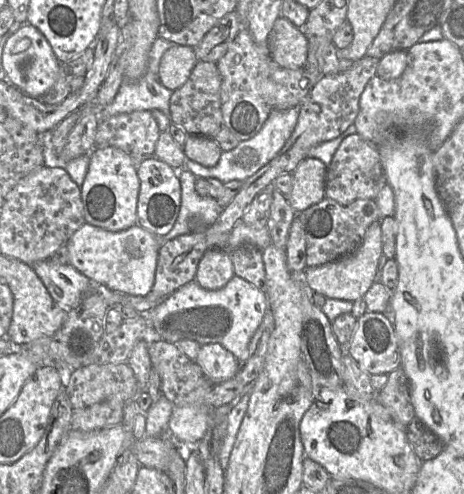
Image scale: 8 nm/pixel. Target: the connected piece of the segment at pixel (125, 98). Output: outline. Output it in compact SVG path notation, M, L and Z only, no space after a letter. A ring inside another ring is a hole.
M157 37L149 52L144 75L136 80L124 77L112 102L98 110L98 117L107 119L117 114L157 109L170 119L169 103L173 91L159 82L158 73L163 54L173 45L173 42Z

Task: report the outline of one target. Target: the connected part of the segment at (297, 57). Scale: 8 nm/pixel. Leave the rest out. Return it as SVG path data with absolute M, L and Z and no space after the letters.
M279 17L270 32L268 48L273 61L284 69L301 69L307 61L308 40L301 29Z

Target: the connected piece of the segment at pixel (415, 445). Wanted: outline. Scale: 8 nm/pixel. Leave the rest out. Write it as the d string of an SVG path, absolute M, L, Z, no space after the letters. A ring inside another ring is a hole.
M414 418L406 427L409 443L421 461L427 461L438 456L445 445L421 420Z

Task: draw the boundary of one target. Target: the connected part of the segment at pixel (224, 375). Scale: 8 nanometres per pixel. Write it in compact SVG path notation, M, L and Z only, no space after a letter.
M218 343L201 345L195 362L214 383L233 379L238 366L235 356Z

